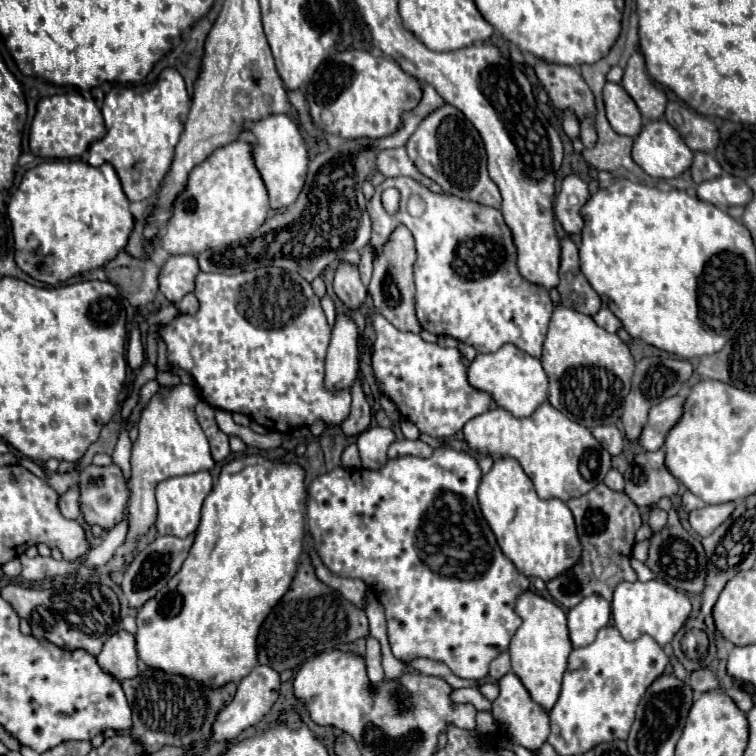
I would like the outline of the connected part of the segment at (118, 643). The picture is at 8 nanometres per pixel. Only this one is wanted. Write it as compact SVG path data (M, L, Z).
M118 630L108 638L102 652L96 656L98 666L112 674L118 682L138 676L138 656L134 648L134 636L126 630Z

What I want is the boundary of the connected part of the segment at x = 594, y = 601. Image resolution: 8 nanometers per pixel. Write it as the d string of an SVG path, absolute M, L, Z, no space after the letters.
M586 596L576 608L568 612L568 630L574 646L588 646L600 628L610 620L610 602L602 596Z

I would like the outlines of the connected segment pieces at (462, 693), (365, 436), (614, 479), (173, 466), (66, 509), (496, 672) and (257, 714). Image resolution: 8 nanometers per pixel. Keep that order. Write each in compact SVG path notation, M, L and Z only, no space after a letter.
M456 688L450 694L452 704L474 704L478 710L490 710L490 702L476 688Z
M376 426L376 428L368 428L366 432L362 432L356 440L362 466L368 470L382 468L388 462L386 450L392 442L396 442L396 434L390 428Z
M612 468L612 470L606 474L604 484L606 484L608 488L612 488L612 490L622 490L622 488L624 488L624 478L622 478L622 474L620 474L618 470Z
M178 384L174 388L160 388L156 396L146 404L142 410L140 422L138 422L138 440L132 444L132 478L128 482L130 486L130 502L128 502L128 512L130 512L130 528L126 542L116 550L114 558L98 568L100 572L118 572L120 566L128 560L130 552L136 546L136 540L148 532L150 526L154 526L156 520L156 498L154 498L154 488L158 482L182 476L182 474L192 474L200 470L212 470L214 460L210 454L210 444L208 438L204 436L204 430L200 428L194 406L198 402L198 394L192 384Z
M72 486L66 494L60 496L60 512L70 518L70 520L78 520L82 516L80 510L80 488Z
M502 652L498 658L494 658L492 660L492 664L490 664L490 676L494 678L494 680L500 680L504 674L508 674L512 670L512 666L510 666L510 654L508 652Z
M258 664L244 680L240 680L234 700L216 718L216 724L212 728L212 740L230 740L230 742L234 742L242 730L254 726L256 722L260 722L270 712L272 704L278 700L278 692L280 692L280 674L270 666Z

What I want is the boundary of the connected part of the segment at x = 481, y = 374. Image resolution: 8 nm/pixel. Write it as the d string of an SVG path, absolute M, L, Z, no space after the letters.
M504 344L492 354L478 354L468 368L468 382L472 388L486 392L496 402L496 406L508 410L516 418L530 416L540 404L546 402L548 392L548 376L540 360L528 356L514 344Z

